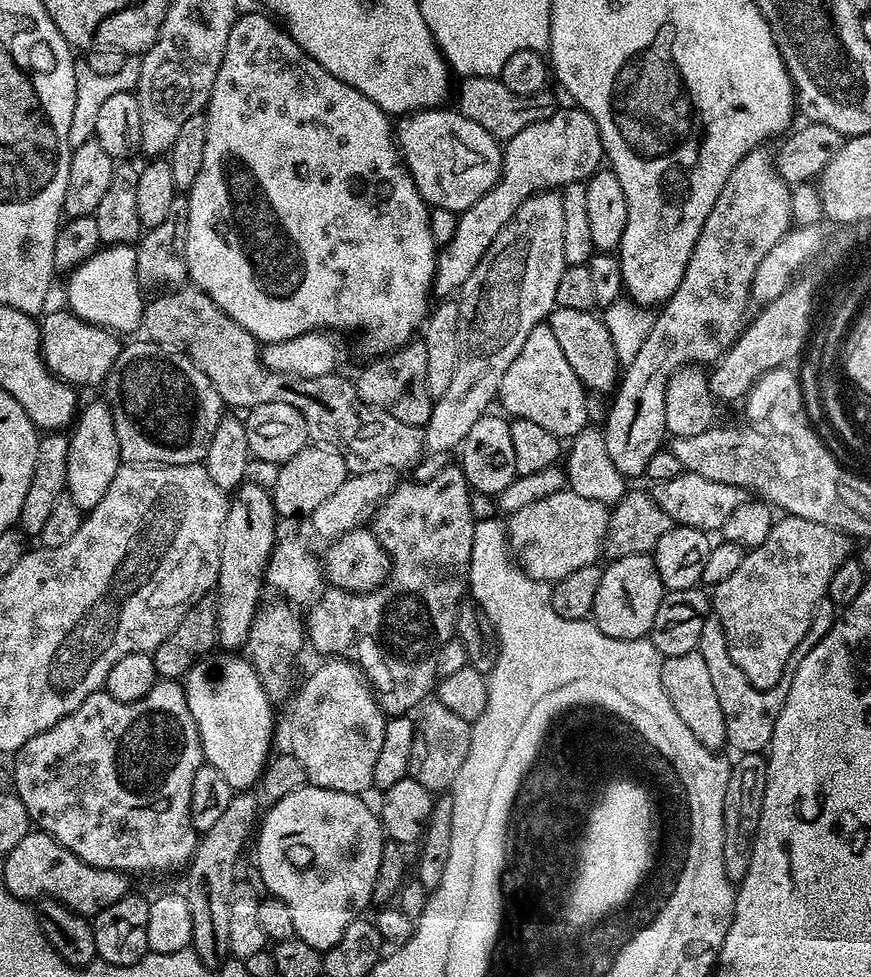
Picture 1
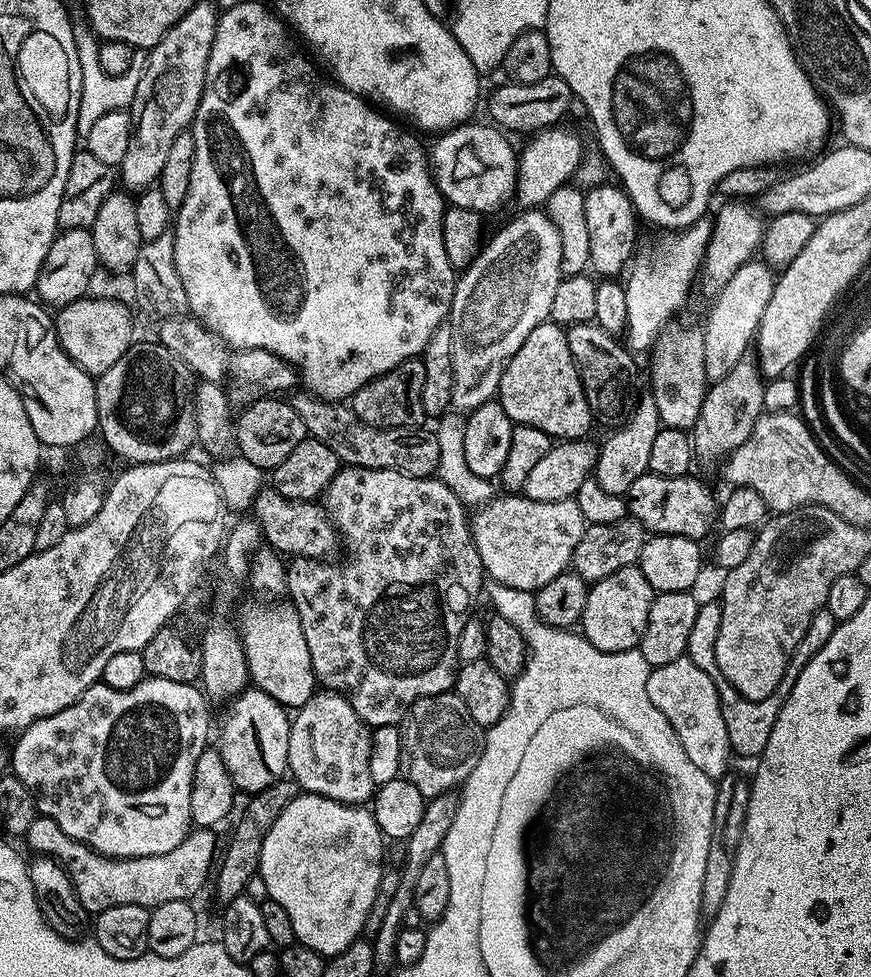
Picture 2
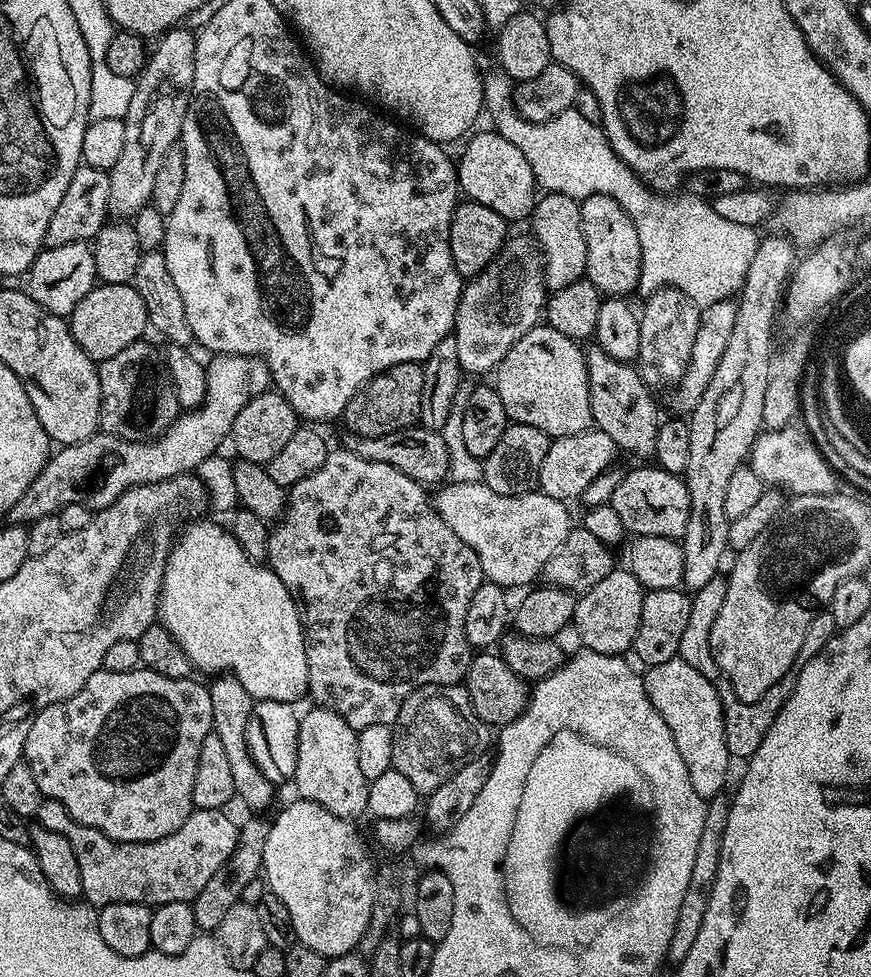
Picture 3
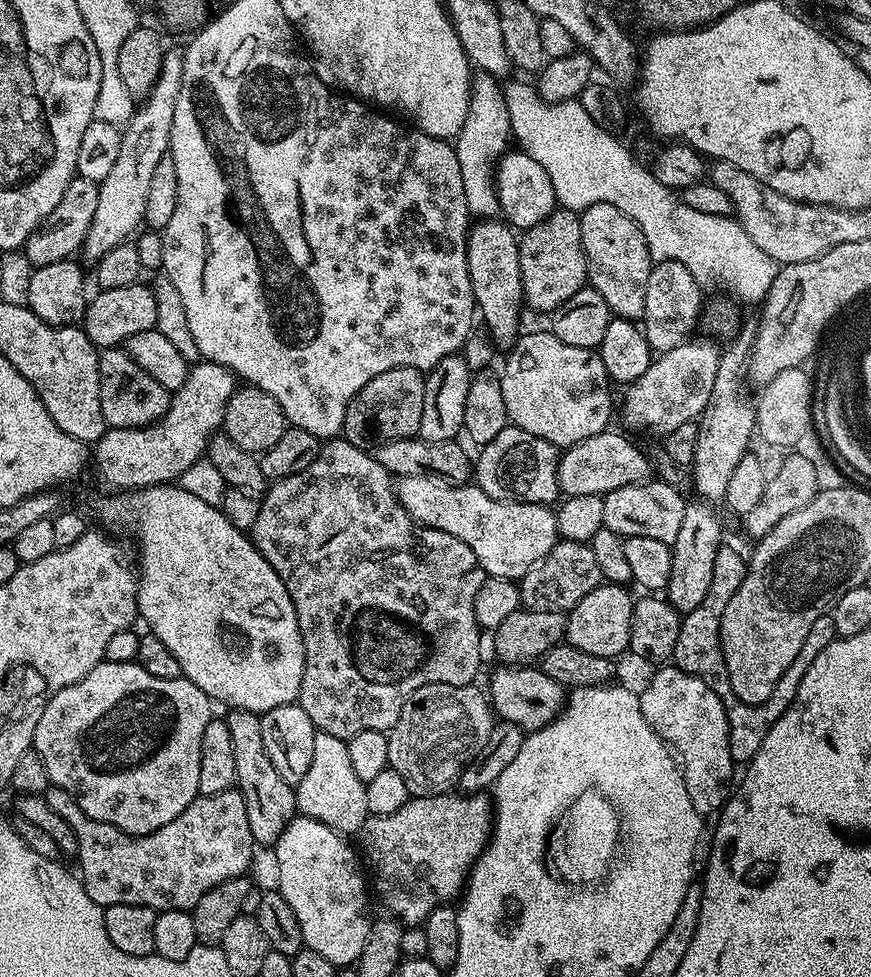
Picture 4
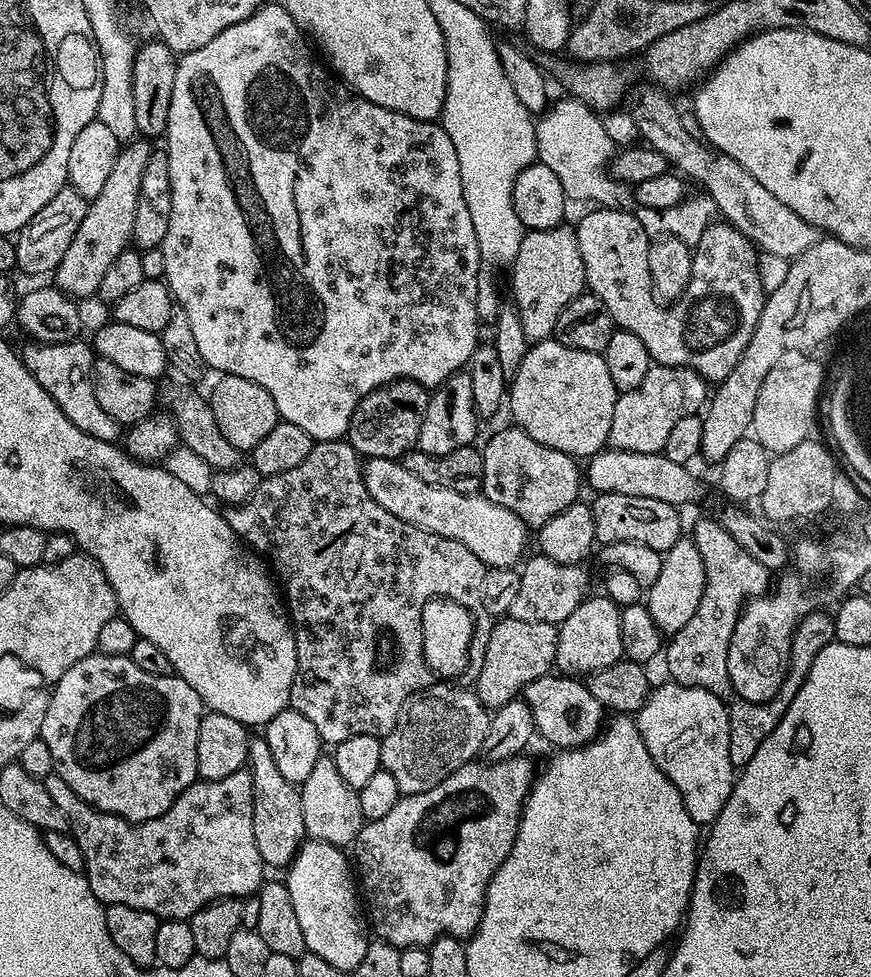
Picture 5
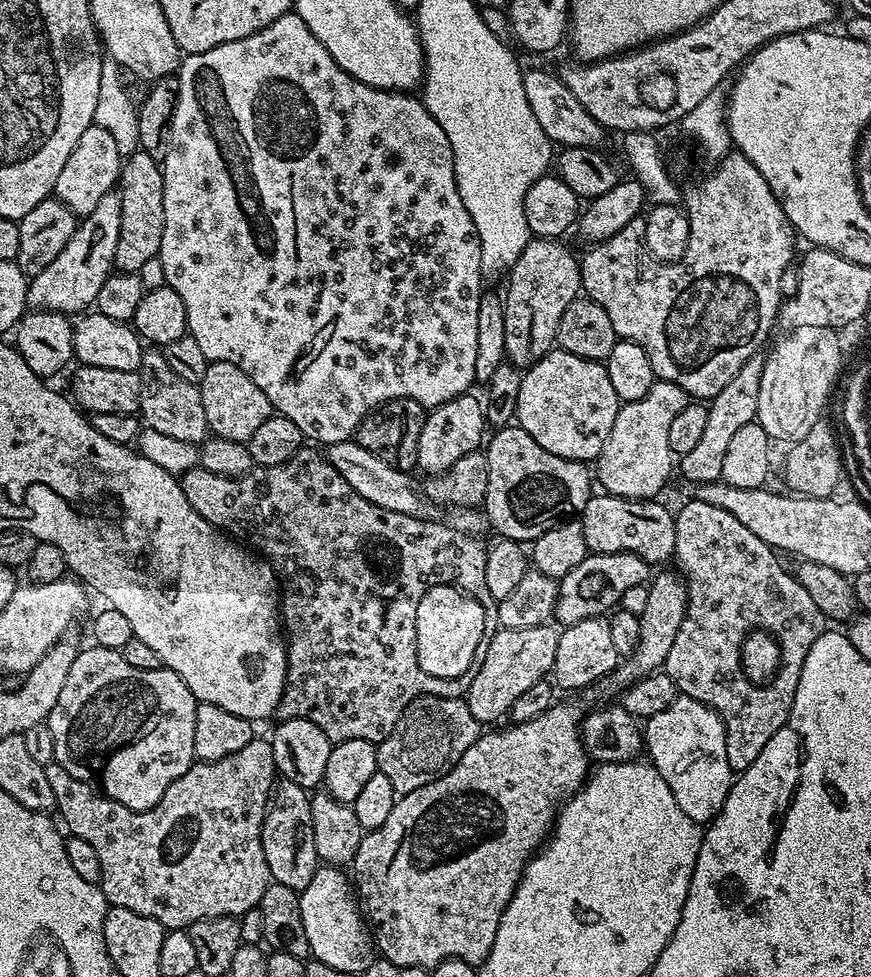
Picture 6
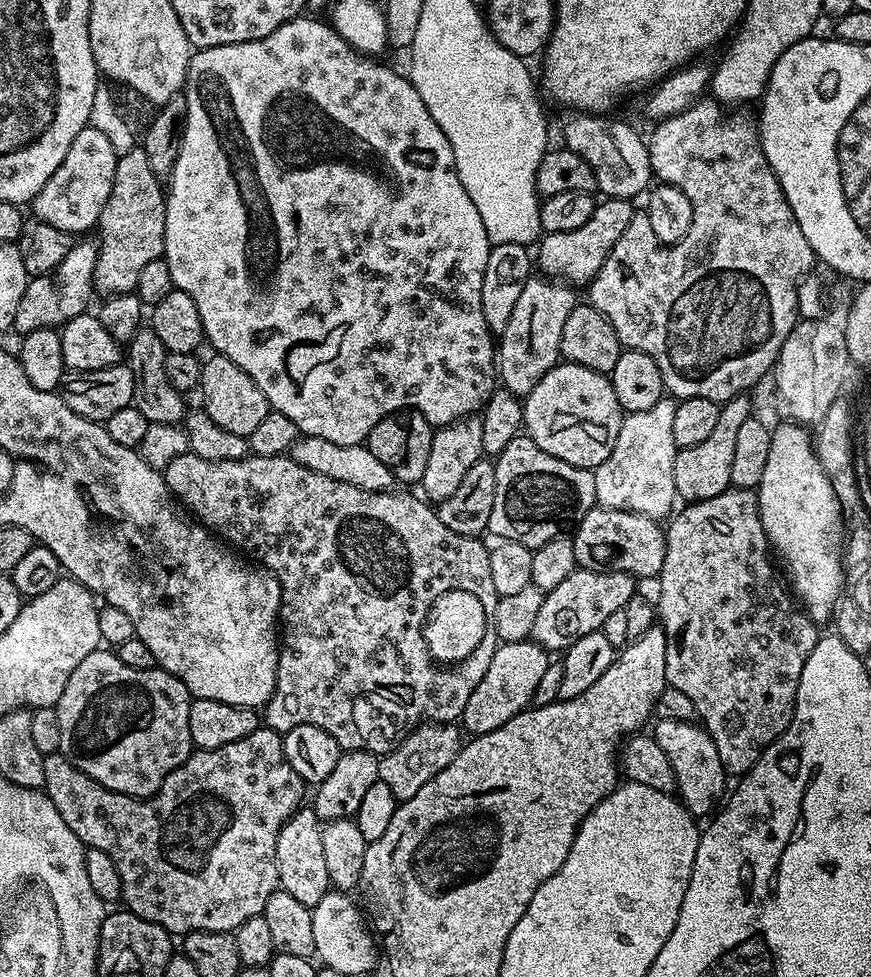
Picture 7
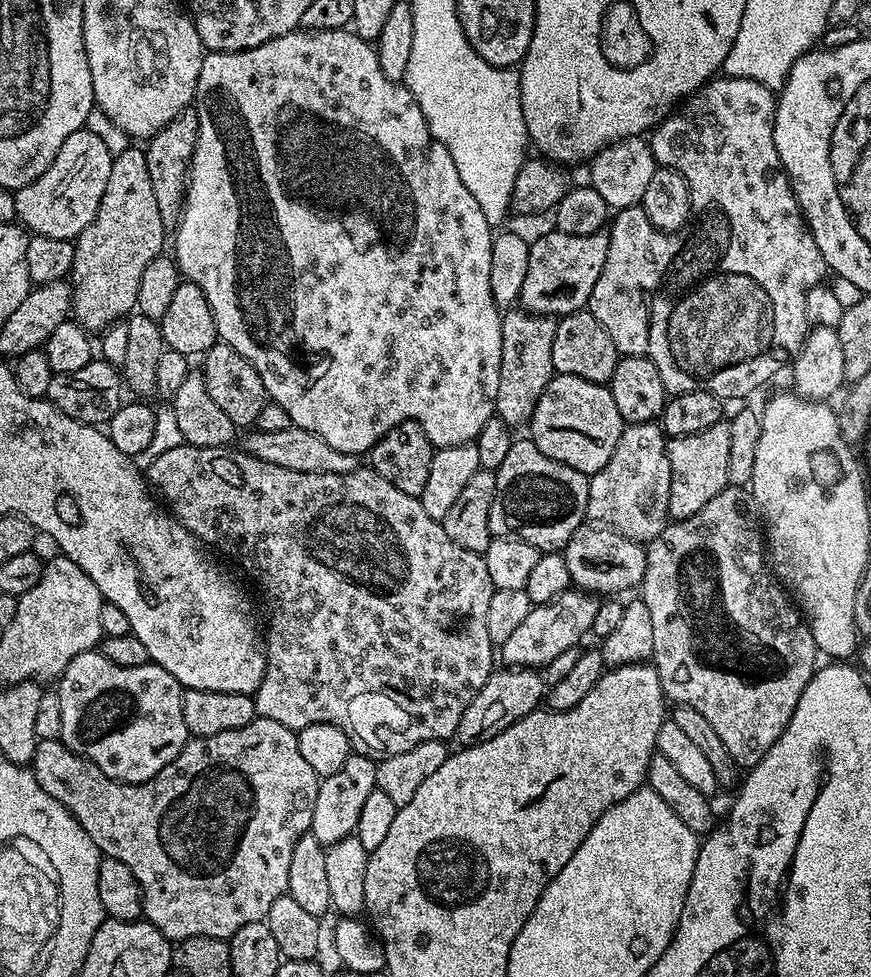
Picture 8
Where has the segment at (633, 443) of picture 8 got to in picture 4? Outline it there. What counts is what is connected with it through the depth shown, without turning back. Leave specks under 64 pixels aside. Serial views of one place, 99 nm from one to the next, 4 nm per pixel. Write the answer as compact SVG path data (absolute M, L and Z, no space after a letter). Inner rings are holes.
M689 339L669 352L659 353L646 370L646 374L642 374L642 378L638 378L623 389L624 420L630 427L637 428L640 432L653 432L657 438L663 438L670 434L670 430L682 426L682 422L696 420L704 413L704 407L710 402L710 390L714 390L714 378L718 374L721 349L715 348L712 345L715 343L711 339L696 339Z

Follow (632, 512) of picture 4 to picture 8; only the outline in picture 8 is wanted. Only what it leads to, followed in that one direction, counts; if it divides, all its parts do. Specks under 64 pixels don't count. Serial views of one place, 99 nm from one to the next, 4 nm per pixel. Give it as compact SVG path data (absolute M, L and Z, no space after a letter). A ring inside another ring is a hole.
M585 522L562 550L566 570L570 570L573 585L589 594L624 594L627 588L639 589L646 574L646 548L641 541L631 540L613 528L595 522Z

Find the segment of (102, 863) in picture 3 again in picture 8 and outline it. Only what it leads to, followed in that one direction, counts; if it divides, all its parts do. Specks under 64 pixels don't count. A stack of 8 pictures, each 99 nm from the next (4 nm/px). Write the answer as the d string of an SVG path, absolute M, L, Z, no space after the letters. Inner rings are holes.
M257 716L246 726L238 726L238 730L222 730L222 734L213 736L198 736L189 739L184 749L158 774L153 780L147 780L141 784L122 784L119 780L111 780L94 762L90 762L85 756L70 751L61 740L39 741L34 750L34 758L31 762L31 770L38 786L50 794L62 806L66 806L76 817L76 821L90 834L90 838L98 846L98 850L104 856L118 858L130 866L134 878L138 878L138 886L142 894L143 919L173 942L186 938L222 938L229 941L235 932L245 926L246 923L260 922L265 919L270 906L278 897L288 891L288 879L290 878L290 854L298 842L298 838L309 835L314 818L314 802L318 798L321 777L314 770L310 770L306 758L302 758L302 750L298 750L298 735L293 729L282 726L282 722L270 722L270 718Z

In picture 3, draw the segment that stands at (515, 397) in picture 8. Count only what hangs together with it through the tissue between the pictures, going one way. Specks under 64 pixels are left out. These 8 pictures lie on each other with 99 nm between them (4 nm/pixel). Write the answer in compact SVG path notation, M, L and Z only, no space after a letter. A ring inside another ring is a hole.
M544 192L537 199L530 217L531 235L542 249L546 261L544 266L544 286L549 293L570 286L586 276L586 238L582 234L582 210L580 201L566 194Z

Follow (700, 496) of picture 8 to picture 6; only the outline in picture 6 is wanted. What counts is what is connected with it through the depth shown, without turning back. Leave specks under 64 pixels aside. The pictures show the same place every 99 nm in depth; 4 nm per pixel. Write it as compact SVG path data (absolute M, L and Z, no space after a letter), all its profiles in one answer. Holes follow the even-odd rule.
M759 355L749 358L746 366L742 366L742 370L738 370L738 374L734 374L734 378L730 378L730 382L726 382L726 386L722 386L722 390L718 390L718 394L712 397L707 405L708 417L702 439L695 444L694 450L690 450L690 454L679 457L678 460L679 475L681 472L689 480L689 485L715 484L720 480L722 461L734 433L757 419L759 383L763 366L764 360Z

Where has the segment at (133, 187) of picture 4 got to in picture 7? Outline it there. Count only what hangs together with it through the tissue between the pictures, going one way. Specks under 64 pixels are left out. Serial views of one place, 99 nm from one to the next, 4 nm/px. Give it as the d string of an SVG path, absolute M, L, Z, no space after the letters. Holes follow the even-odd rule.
M92 238L77 239L72 245L70 254L66 254L66 258L62 258L62 262L53 272L33 276L29 279L26 294L22 298L16 315L14 328L15 331L18 330L17 333L23 334L43 328L59 329L66 322L70 322L70 318L78 318L84 312L89 311L90 305L88 303L91 302L92 296L94 297L94 281L96 279L96 266L100 259L100 244L88 239Z

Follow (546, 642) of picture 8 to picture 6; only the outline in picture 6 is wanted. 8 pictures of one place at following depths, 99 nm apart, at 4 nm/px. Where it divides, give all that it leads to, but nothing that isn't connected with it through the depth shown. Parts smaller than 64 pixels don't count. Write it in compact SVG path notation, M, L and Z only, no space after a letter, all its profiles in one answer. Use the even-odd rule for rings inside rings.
M615 552L610 555L589 554L558 582L560 597L554 613L555 623L567 626L574 622L582 622L586 618L611 613L619 605L622 594L630 590L630 586L648 584L649 580L650 566L633 552Z

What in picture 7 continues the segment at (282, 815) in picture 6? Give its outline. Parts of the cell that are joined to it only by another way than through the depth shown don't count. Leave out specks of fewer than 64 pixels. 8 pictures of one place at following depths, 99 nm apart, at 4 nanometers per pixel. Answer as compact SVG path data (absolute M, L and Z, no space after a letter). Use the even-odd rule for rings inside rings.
M301 806L282 826L276 843L276 865L278 866L279 887L286 894L298 898L308 908L314 907L330 891L330 873L326 871L326 857L322 850L322 821L316 816L315 807Z

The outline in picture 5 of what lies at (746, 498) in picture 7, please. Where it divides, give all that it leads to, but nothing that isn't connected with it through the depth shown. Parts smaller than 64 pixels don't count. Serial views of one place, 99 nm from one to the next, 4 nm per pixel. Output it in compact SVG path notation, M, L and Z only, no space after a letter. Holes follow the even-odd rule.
M715 518L700 520L690 532L690 539L698 546L702 562L706 566L706 590L694 618L682 626L682 630L671 633L666 644L668 672L673 681L686 686L698 686L710 690L721 700L728 702L734 693L730 674L726 670L726 654L730 650L730 634L749 600L769 591L770 571L743 549ZM817 610L811 612L808 616L803 616L799 626L796 627L796 633L792 636L792 662L788 665L788 673L774 698L765 704L751 704L739 698L733 699L733 704L728 708L728 721L730 722L730 762L733 769L739 770L745 768L754 758L758 751L758 746L766 742L766 738L778 726L778 722L786 714L790 702L794 702L794 694L804 684L806 674L810 666L814 666L814 658L822 654L822 650L836 640L836 622L827 611Z

